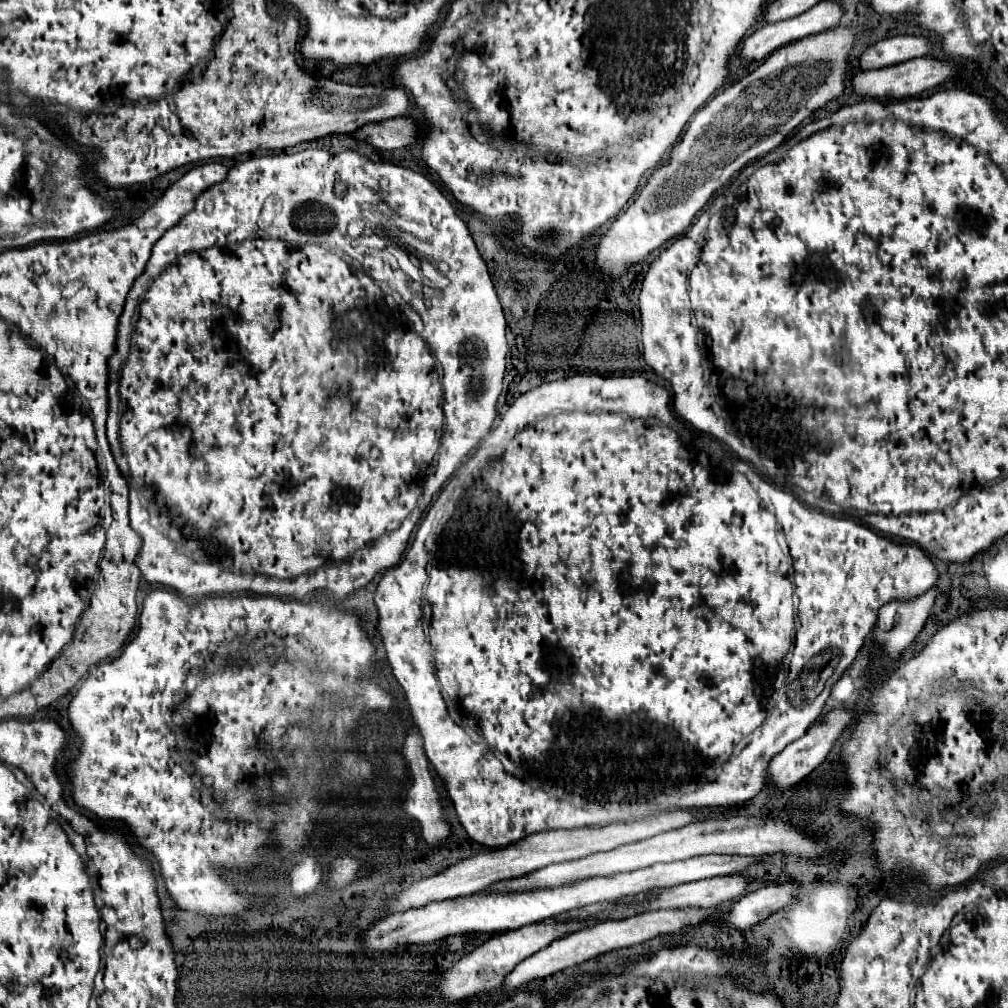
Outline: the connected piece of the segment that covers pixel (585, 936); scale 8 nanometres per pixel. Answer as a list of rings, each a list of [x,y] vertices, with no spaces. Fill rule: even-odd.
[[[683,908],[683,910],[657,910],[657,912],[647,912],[647,914],[639,914],[635,918],[627,918],[627,920],[621,920],[621,922],[603,922],[603,924],[597,924],[593,928],[587,928],[587,930],[581,930],[577,934],[569,934],[565,938],[561,938],[559,942],[553,942],[549,944],[545,950],[539,950],[539,954],[533,954],[529,956],[527,960],[523,960],[503,982],[503,988],[505,992],[515,992],[517,988],[533,982],[533,980],[539,980],[539,978],[545,978],[545,976],[551,976],[559,970],[565,970],[569,966],[575,966],[575,964],[581,964],[585,960],[591,960],[603,952],[609,952],[609,950],[617,950],[617,948],[625,948],[625,946],[633,946],[633,944],[641,944],[641,942],[647,942],[659,934],[667,934],[667,932],[677,932],[681,930],[683,926],[695,926],[699,922],[703,922],[705,918],[709,918],[715,910],[713,908]]]

